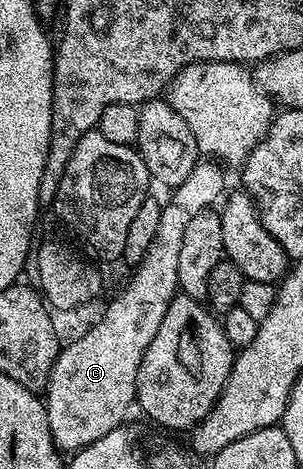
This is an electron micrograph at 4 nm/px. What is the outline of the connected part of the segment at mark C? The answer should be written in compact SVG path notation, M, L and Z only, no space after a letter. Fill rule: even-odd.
M199 162L198 166L192 169L192 173L188 173L188 181L184 181L169 192L170 200L162 203L160 225L156 228L156 237L152 237L152 245L148 245L144 257L133 268L134 276L131 277L126 288L107 305L106 312L99 317L98 323L92 324L75 343L70 343L67 347L65 344L59 350L54 367L50 371L50 379L44 388L46 417L59 452L79 451L81 447L86 447L92 441L104 437L104 433L121 427L127 422L126 410L130 406L132 408L135 406L138 394L136 381L140 361L148 345L152 343L156 329L160 329L160 321L164 319L168 305L173 301L174 296L179 294L178 273L182 269L180 244L184 242L184 229L188 229L188 221L192 221L196 213L211 210L223 198L227 187L221 170L223 171L223 168L217 162Z

